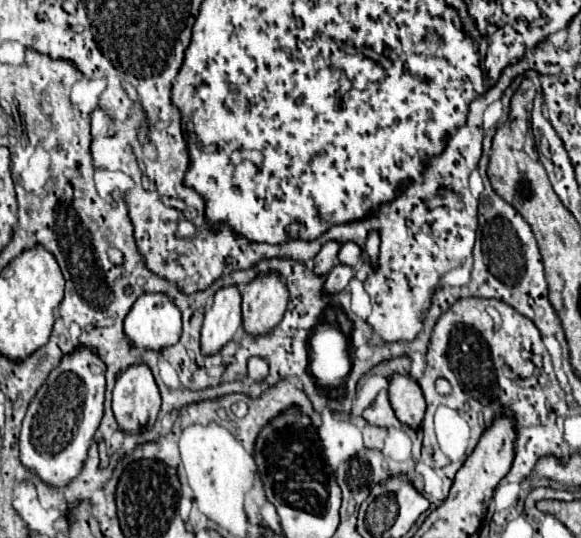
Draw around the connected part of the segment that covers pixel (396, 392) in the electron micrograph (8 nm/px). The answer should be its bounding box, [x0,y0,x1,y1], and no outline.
[389,375,425,429]

